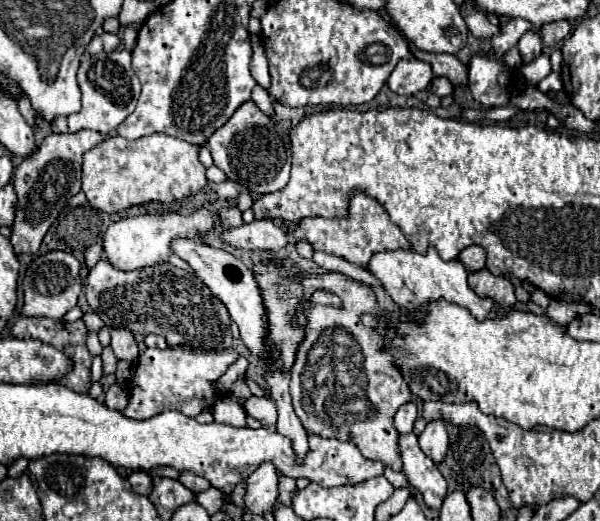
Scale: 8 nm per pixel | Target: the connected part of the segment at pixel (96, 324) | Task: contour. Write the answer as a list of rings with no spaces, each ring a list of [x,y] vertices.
[[[84,314],[82,320],[84,320],[84,324],[86,324],[86,328],[88,328],[90,332],[100,332],[102,328],[108,328],[106,322],[102,322],[98,314]]]

